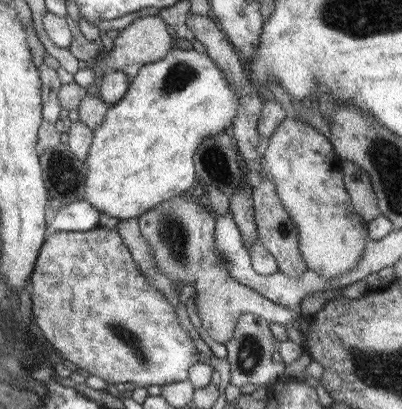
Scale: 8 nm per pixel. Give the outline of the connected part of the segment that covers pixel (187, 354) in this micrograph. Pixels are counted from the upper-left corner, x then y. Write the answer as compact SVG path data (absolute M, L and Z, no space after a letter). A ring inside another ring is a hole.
M98 227L83 232L49 231L37 251L29 282L30 312L42 337L62 358L111 386L128 381L138 387L184 381L189 367L199 361L200 353L180 328L174 309L146 281L146 277L142 277L116 228Z

